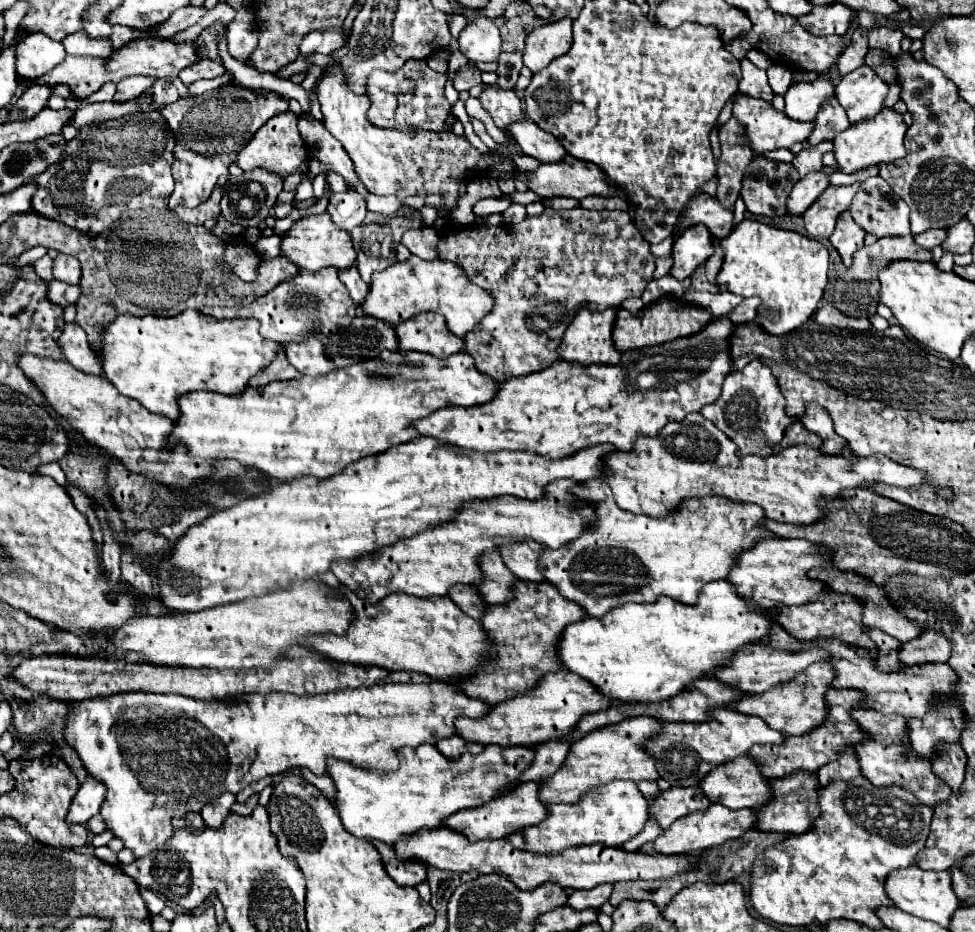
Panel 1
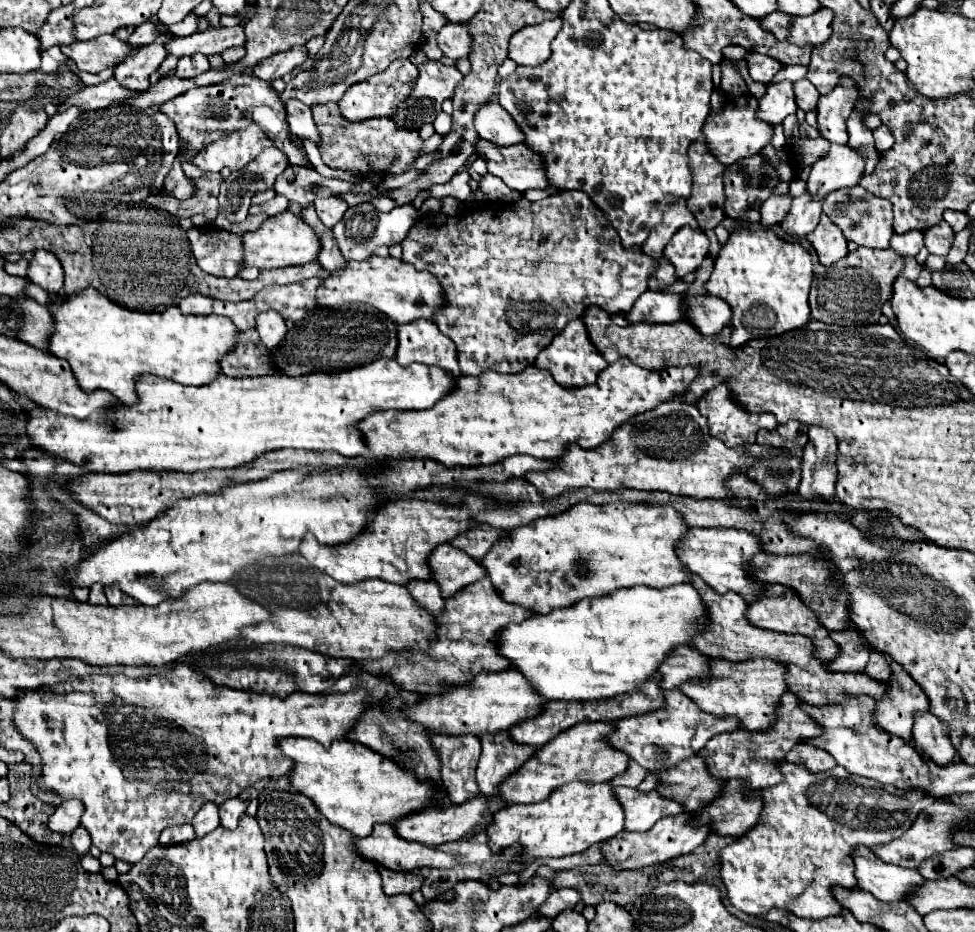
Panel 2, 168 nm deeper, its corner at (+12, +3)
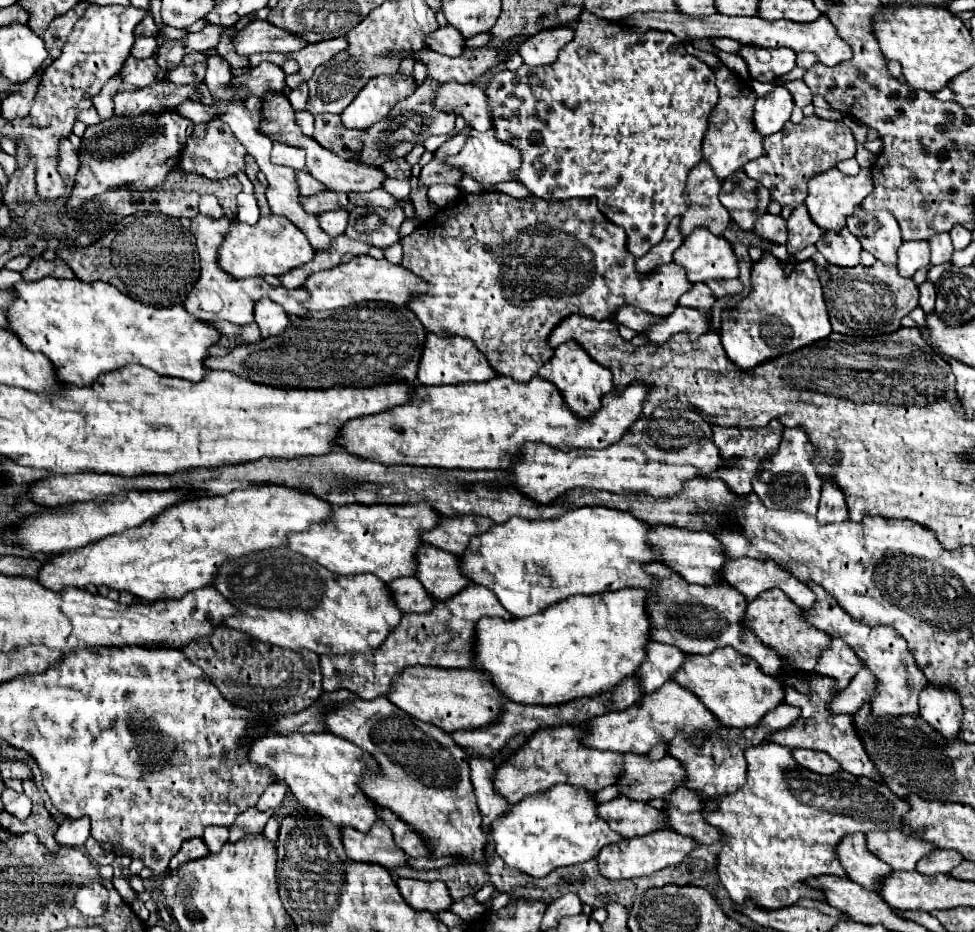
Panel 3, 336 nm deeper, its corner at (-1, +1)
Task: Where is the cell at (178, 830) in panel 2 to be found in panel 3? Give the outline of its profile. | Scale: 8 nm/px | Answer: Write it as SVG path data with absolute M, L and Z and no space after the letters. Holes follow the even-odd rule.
M194 838L194 840L188 840L182 848L180 848L180 852L172 858L172 868L176 870L182 862L188 862L188 860L196 860L196 858L204 858L204 856L208 856L210 852L208 852L208 848L202 844L202 840L200 838Z

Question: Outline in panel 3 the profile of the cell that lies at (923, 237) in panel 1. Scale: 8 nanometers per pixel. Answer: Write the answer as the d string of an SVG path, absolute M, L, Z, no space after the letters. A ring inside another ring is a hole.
M904 242L898 250L898 270L900 276L912 278L916 270L930 264L930 246L928 242Z

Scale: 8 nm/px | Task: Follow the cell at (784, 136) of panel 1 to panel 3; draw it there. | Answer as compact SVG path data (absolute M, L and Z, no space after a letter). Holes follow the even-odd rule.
M716 64L712 66L712 70L716 72L716 86L720 90L720 100L710 116L708 132L702 142L702 154L704 154L704 160L710 164L712 172L718 176L718 180L726 180L732 172L740 170L746 162L762 156L764 138L754 130L754 124L752 124L756 94L754 90L750 90L752 88L750 82L730 72L724 64Z

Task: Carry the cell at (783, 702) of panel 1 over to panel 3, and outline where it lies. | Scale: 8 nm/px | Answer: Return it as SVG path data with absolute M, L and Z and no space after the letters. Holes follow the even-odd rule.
M718 648L708 656L688 656L688 660L684 660L680 672L676 672L672 680L680 682L684 688L696 694L720 724L734 728L756 726L766 712L776 708L784 700L780 682L760 672L758 664L750 656L744 656L734 648Z

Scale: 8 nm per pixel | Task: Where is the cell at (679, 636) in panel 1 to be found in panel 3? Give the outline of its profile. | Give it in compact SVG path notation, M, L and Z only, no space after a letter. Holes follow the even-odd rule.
M622 588L620 592L600 592L600 596L570 596L552 604L548 612L536 616L492 620L486 616L476 624L476 664L474 668L488 674L494 688L518 704L556 706L584 696L596 696L614 688L622 678L632 676L642 664L646 652L650 620L644 610L646 592L640 588Z

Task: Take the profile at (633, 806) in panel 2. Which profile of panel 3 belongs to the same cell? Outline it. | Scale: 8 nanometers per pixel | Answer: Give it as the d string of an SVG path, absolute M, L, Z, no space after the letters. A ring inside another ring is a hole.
M618 796L610 802L600 804L600 816L612 824L614 832L620 832L624 838L644 836L654 830L664 830L664 812L652 808L648 802L630 800Z

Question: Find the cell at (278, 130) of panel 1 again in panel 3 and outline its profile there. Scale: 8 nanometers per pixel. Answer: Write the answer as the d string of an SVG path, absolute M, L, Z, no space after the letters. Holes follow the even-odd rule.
M220 118L206 124L206 136L196 138L192 134L188 138L188 144L184 144L184 152L180 152L180 164L176 164L184 172L200 174L208 180L222 180L228 176L234 176L236 172L244 170L244 146L238 142L238 138L232 134L228 124L224 124Z

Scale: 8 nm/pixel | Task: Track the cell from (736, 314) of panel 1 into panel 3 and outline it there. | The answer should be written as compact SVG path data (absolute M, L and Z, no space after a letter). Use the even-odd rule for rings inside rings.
M678 306L670 316L666 316L660 324L656 324L656 328L642 332L642 336L646 340L652 340L654 344L664 344L678 332L688 332L690 338L696 340L698 336L706 334L708 330L710 330L710 322L704 312Z

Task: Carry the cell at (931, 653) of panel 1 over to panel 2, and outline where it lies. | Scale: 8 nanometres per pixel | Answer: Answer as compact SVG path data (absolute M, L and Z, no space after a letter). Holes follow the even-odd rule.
M871 652L871 658L869 658L869 664L865 668L865 674L869 674L871 678L875 680L883 680L887 682L891 678L891 668L889 668L889 662L887 662L887 654L885 652Z

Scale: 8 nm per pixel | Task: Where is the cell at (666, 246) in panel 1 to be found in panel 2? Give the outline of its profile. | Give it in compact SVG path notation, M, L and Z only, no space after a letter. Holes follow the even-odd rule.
M661 256L661 258L657 260L657 270L655 270L655 274L649 278L649 288L651 288L651 290L659 290L659 288L671 284L673 280L677 280L675 270L671 268L671 262L667 262L667 258Z

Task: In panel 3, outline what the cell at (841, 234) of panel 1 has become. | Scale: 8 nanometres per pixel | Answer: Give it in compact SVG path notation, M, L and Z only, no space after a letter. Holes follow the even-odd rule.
M846 228L840 234L834 234L834 232L822 234L820 240L816 242L816 248L834 266L852 268L860 264L862 246L856 240L856 236L852 236Z

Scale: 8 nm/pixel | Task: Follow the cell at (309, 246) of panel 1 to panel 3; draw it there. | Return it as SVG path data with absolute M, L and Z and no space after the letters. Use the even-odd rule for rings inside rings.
M262 216L258 224L250 226L240 220L232 222L228 236L224 236L224 244L218 252L218 264L232 278L252 278L252 276L282 276L292 268L306 264L314 258L314 248L308 238L284 216Z

